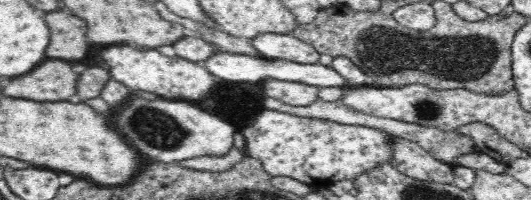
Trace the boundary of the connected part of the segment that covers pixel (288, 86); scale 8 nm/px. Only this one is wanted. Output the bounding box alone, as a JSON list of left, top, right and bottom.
[262,79,319,106]

